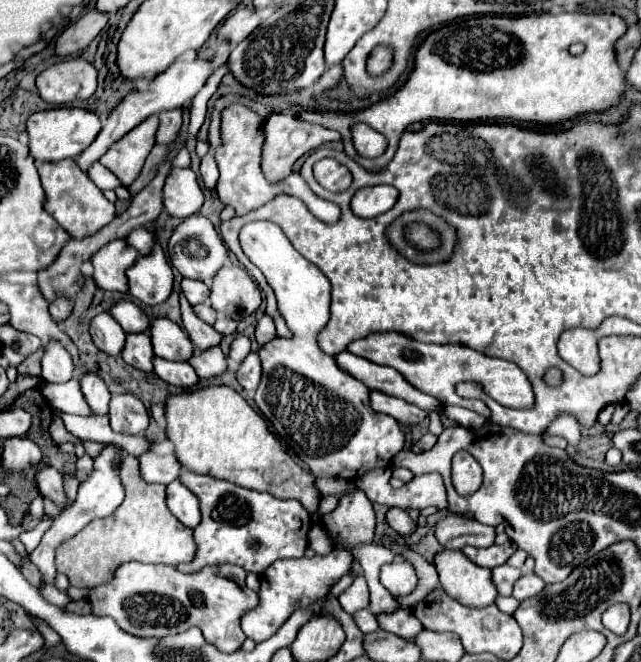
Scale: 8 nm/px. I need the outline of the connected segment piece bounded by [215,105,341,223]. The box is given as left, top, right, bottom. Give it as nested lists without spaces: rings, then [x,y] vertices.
[[[231,105],[223,111],[223,119],[221,119],[221,137],[223,137],[223,145],[215,149],[215,159],[219,165],[219,183],[217,183],[217,193],[221,197],[221,201],[225,205],[231,205],[235,209],[237,215],[247,215],[249,211],[265,205],[267,201],[271,201],[275,195],[287,193],[287,195],[295,195],[301,201],[307,203],[309,211],[325,221],[339,221],[339,207],[331,201],[325,201],[321,197],[317,197],[307,183],[303,181],[303,177],[299,177],[297,173],[291,173],[285,181],[279,183],[269,183],[263,173],[261,173],[261,145],[263,145],[263,121],[259,119],[259,115],[255,115],[253,111],[249,111],[243,105]]]

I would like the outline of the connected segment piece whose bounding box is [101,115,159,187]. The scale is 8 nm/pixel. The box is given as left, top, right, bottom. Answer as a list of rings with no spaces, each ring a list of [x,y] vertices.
[[[147,117],[137,129],[131,129],[123,139],[119,139],[111,149],[101,157],[101,165],[105,165],[111,173],[115,173],[123,187],[129,187],[143,169],[143,163],[149,151],[155,145],[159,117]]]

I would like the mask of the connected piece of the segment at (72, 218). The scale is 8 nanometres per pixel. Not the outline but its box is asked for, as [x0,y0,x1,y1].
[39,159,115,239]

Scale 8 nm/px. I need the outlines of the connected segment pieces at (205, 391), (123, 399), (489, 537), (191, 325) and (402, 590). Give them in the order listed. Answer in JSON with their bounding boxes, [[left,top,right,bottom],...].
[[165,385,321,515],[109,393,149,435],[435,513,495,549],[181,295,223,349],[381,559,417,597]]

